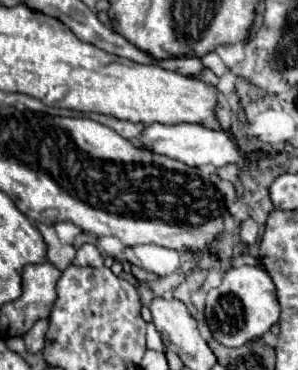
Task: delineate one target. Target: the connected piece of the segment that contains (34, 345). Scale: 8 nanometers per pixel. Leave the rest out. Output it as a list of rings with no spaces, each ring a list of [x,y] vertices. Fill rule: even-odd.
[[[39,320],[39,322],[23,336],[29,354],[35,354],[35,352],[41,352],[41,350],[43,350],[45,332],[47,332],[47,320]]]

